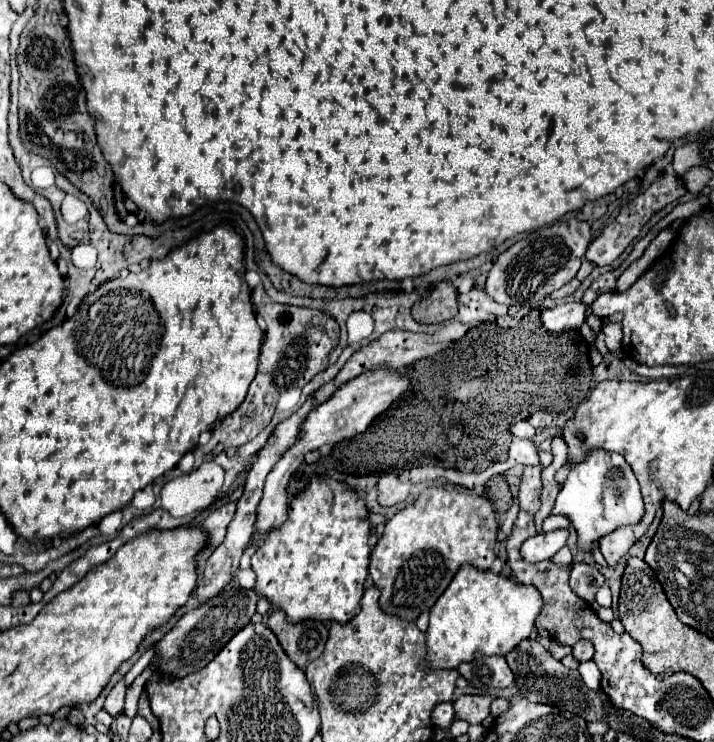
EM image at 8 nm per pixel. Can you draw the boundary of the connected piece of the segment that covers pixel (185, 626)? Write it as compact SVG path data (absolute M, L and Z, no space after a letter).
M230 588L214 596L212 600L204 602L202 606L188 610L176 622L176 626L158 642L156 656L162 656L160 670L172 676L176 674L180 678L202 670L226 646L226 642L250 622L250 618L256 614L256 602L258 602L256 590Z

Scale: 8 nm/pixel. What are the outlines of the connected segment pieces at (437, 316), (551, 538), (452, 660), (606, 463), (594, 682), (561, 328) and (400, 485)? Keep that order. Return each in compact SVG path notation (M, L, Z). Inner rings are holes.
M442 280L434 290L412 306L412 318L420 324L440 324L454 318L458 312L458 290L448 280Z
M552 530L552 532L542 532L536 534L532 538L528 538L522 548L520 554L524 554L526 562L540 562L540 560L550 560L568 540L570 532L568 530Z
M464 564L444 590L440 600L430 610L428 636L428 666L458 668L464 660L476 654L506 656L536 628L536 616L542 612L544 600L536 586L520 584L514 578L494 574L490 570L476 570Z
M594 448L582 462L572 464L552 514L566 516L574 524L578 532L578 546L584 550L590 550L592 542L616 530L616 526L634 524L640 520L644 514L640 486L626 458L618 452Z
M590 660L590 662L582 662L580 668L578 668L580 676L582 676L582 682L592 688L592 690L598 690L600 688L600 670L596 668L596 664Z
M566 302L558 304L542 314L542 324L548 332L560 334L568 330L580 330L584 324L584 302Z
M396 474L378 476L378 502L380 506L394 506L402 502L410 494L412 482L402 482Z

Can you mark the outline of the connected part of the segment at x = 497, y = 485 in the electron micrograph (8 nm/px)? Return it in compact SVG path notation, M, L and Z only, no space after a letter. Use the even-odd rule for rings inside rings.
M496 474L486 482L486 494L496 502L496 512L498 514L504 514L506 510L510 510L510 506L514 502L512 490L510 490L504 474Z

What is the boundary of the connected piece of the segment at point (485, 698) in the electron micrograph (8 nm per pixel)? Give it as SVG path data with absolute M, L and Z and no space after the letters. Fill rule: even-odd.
M464 694L458 700L454 700L456 718L468 720L470 724L480 724L490 714L492 702L494 702L494 696L490 696L490 694L482 694L482 696Z

